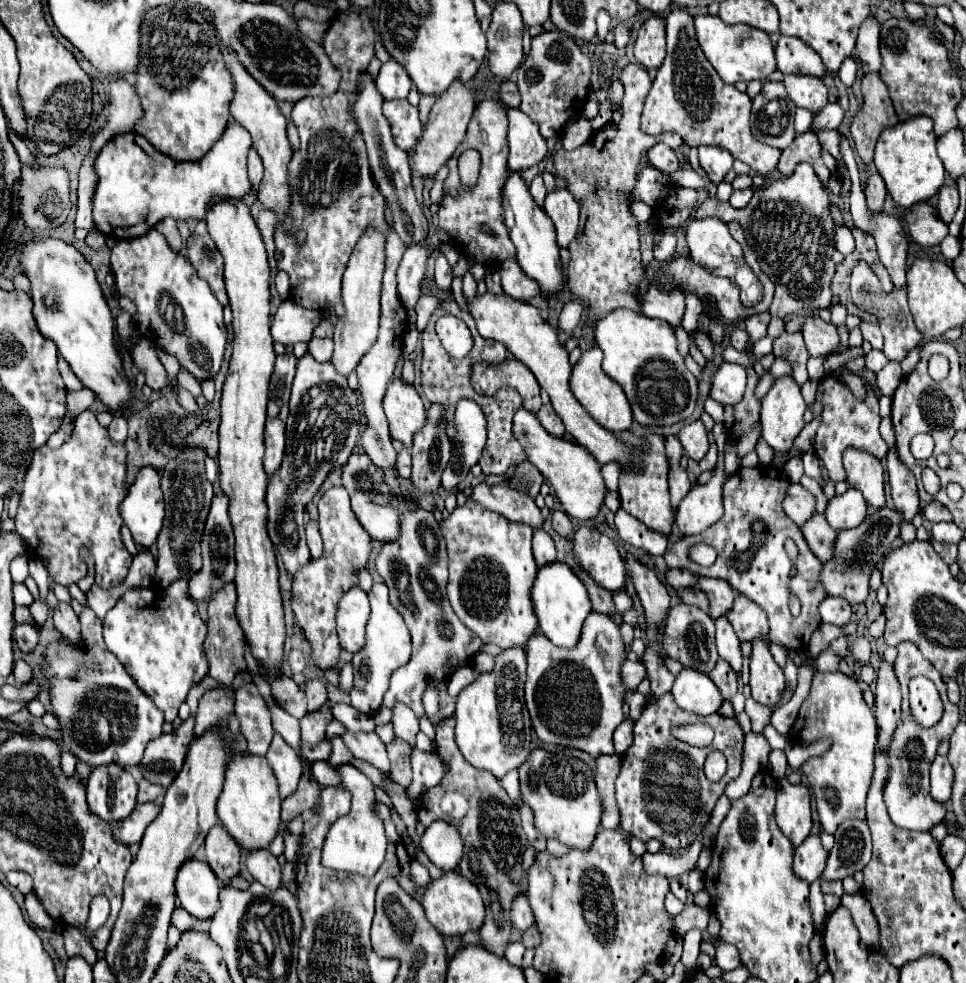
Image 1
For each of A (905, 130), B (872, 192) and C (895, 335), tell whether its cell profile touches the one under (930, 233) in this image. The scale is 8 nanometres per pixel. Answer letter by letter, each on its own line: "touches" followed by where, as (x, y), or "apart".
A: touches (918, 202)
B: apart
C: apart

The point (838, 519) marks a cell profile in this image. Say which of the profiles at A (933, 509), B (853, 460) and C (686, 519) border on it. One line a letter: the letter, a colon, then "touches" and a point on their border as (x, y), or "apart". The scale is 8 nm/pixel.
A: apart
B: touches (861, 495)
C: apart

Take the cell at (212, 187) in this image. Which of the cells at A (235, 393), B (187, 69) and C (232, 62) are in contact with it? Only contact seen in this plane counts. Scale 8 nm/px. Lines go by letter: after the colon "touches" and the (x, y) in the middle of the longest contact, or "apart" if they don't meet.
A: touches (217, 200)
B: touches (176, 159)
C: touches (245, 129)

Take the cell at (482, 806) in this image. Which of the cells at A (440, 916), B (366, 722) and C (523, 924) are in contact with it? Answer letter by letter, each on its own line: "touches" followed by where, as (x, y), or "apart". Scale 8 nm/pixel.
A: touches (479, 891)
B: apart
C: touches (510, 909)

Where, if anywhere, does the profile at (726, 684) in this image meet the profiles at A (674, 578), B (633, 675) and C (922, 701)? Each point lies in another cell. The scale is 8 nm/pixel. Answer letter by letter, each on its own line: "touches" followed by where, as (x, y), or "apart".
A: apart
B: apart
C: apart

